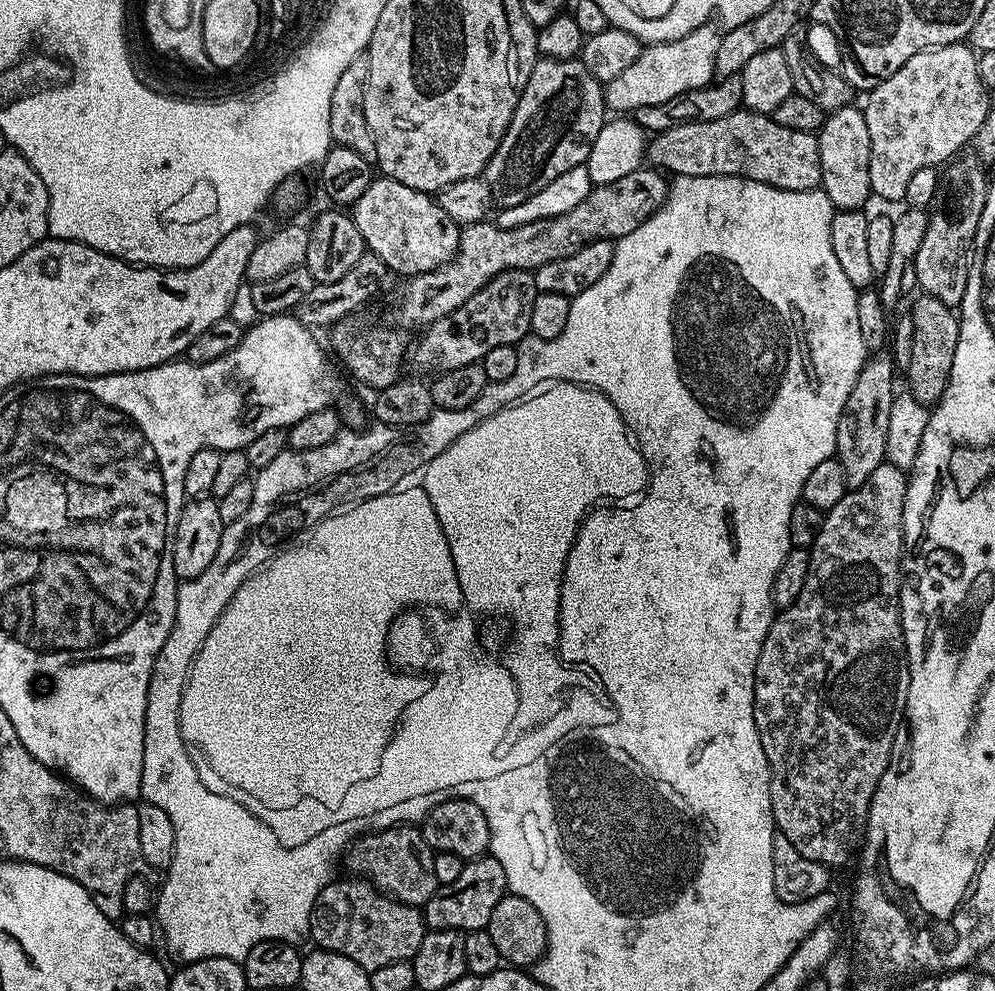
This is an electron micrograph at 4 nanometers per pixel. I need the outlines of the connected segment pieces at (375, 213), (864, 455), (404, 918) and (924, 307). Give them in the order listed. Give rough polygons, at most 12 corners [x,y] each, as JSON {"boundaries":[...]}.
{"boundaries":[[[387,178],[351,205],[389,273],[451,260],[460,228],[429,193]],[[893,357],[865,359],[836,431],[849,489],[889,451]],[[328,888],[310,940],[369,974],[411,961],[419,907]],[[927,294],[910,307],[906,377],[920,406],[948,385],[960,322]]]}

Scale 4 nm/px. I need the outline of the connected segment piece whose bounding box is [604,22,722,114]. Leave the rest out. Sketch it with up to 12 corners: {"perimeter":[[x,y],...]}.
{"perimeter":[[721,29],[645,47],[604,88],[635,114],[713,83]]}

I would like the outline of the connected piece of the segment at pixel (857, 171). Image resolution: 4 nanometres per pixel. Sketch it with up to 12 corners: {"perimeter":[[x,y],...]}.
{"perimeter":[[840,108],[818,133],[820,183],[833,209],[870,197],[870,130]]}

